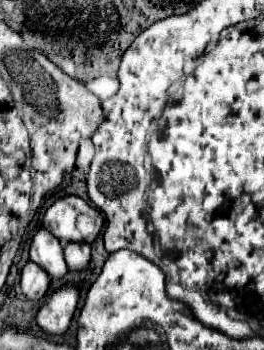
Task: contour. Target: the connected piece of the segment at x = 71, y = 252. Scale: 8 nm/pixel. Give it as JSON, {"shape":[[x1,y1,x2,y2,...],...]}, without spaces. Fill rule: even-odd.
{"shape":[[71,242,63,250,65,262,71,270,83,270,91,262,91,246,87,242]]}

